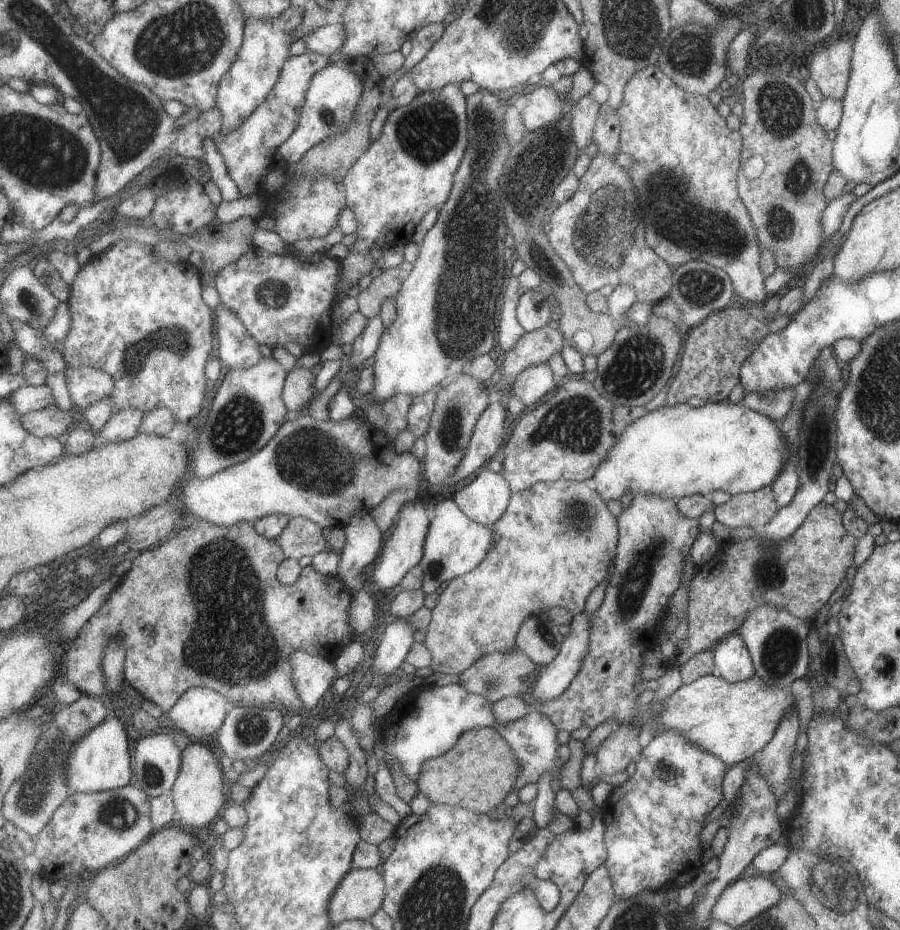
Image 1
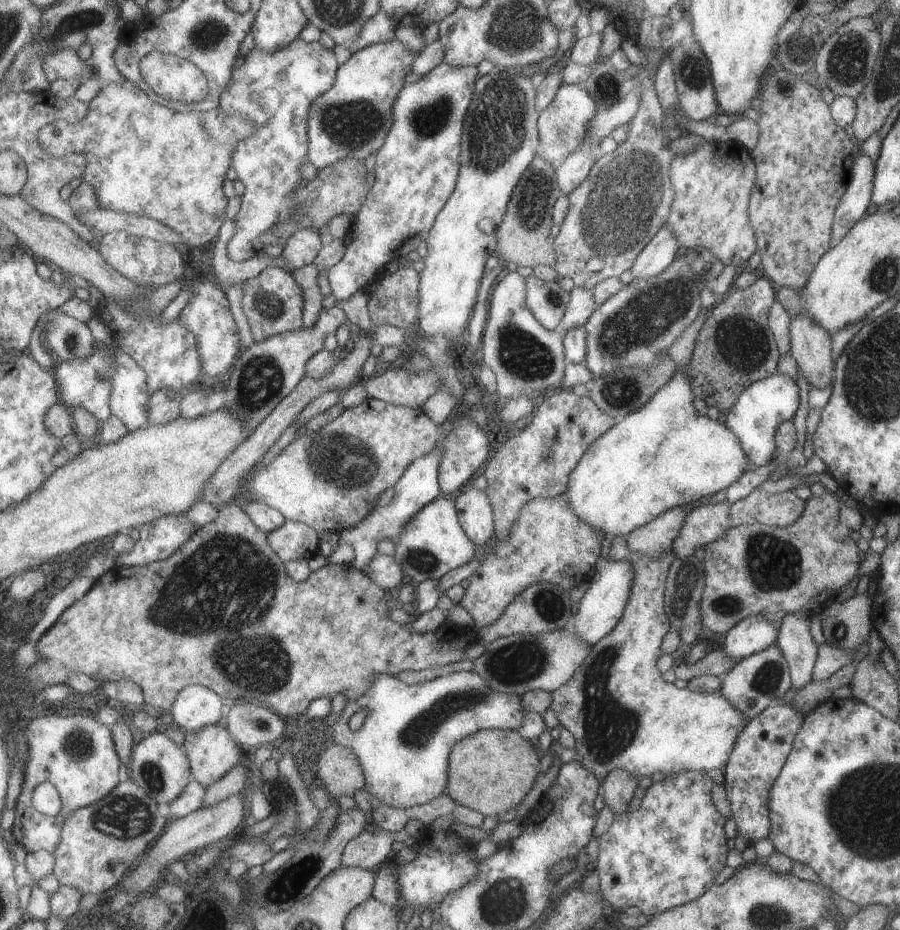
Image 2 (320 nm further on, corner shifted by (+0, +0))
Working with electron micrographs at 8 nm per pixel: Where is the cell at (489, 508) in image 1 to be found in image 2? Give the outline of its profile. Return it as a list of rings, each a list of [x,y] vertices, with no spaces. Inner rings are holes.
[[[469,488],[456,498],[459,520],[470,539],[478,546],[487,545],[496,534],[494,506],[486,491]]]

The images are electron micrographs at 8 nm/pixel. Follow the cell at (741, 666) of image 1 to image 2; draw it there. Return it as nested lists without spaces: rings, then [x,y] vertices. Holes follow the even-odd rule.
[[[746,616],[726,632],[724,652],[728,657],[741,660],[775,644],[777,635],[778,629],[765,617]]]

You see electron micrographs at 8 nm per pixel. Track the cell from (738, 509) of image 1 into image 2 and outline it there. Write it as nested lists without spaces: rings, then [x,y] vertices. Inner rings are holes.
[[[753,489],[747,496],[730,504],[731,526],[773,525],[784,527],[795,522],[803,512],[804,501],[791,491],[770,495]]]

